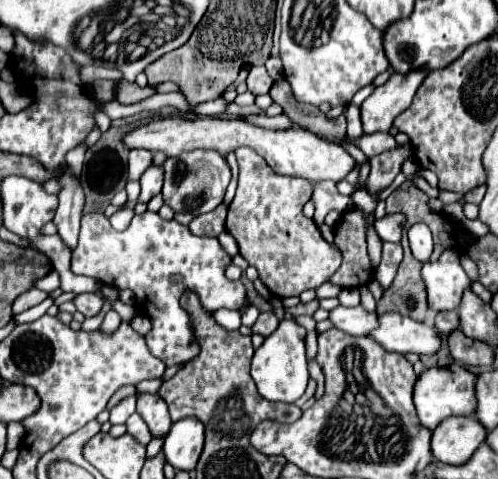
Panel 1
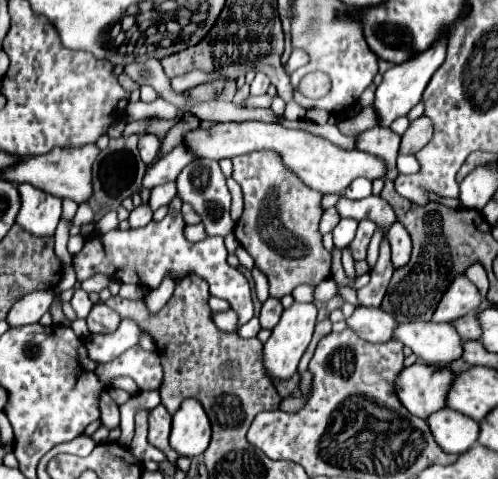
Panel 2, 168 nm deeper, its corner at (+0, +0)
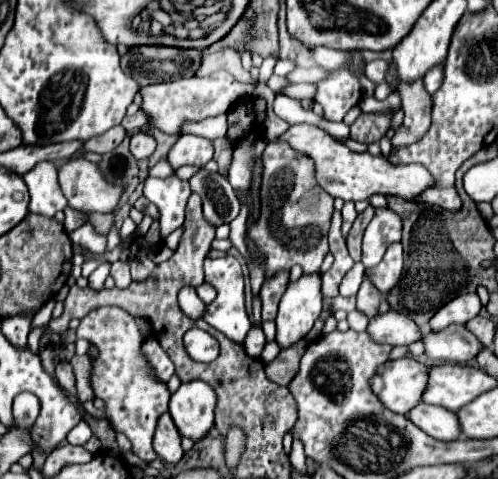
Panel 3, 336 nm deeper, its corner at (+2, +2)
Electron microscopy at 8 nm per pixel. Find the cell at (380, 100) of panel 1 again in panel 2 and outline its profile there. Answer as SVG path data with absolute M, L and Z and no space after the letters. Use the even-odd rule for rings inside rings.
M440 37L438 41L432 43L430 49L418 53L416 57L408 59L406 63L400 63L400 65L394 65L390 67L384 77L382 77L382 83L378 85L376 89L376 113L378 113L378 119L380 119L380 125L382 127L390 127L390 123L402 115L408 115L410 109L422 99L422 93L426 89L426 85L430 83L432 75L438 71L438 67L444 63L446 59L446 47L448 47L448 37Z

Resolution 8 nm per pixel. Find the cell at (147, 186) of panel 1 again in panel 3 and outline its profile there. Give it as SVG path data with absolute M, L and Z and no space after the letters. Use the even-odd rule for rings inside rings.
M182 135L168 151L168 163L176 171L182 165L196 165L204 167L212 159L212 141L198 137L198 135Z

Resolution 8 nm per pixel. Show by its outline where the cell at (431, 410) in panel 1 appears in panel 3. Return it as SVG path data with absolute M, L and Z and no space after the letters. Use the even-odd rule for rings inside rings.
M412 357L398 361L388 361L378 367L370 385L378 393L378 399L394 413L408 415L414 405L422 403L422 393L426 391L428 367Z

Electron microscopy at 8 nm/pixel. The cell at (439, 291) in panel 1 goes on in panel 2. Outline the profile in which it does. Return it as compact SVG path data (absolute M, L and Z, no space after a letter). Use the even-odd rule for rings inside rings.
M462 275L444 293L444 299L440 301L432 321L434 323L452 323L452 321L468 315L470 311L476 311L480 301L482 301L482 297L476 291L476 287L472 287L468 277Z

